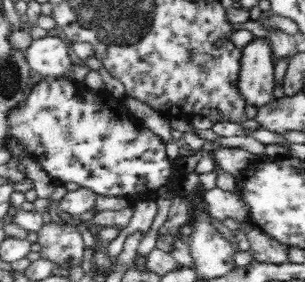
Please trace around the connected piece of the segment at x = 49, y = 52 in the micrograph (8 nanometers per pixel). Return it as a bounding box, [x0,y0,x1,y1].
[26,36,72,79]

